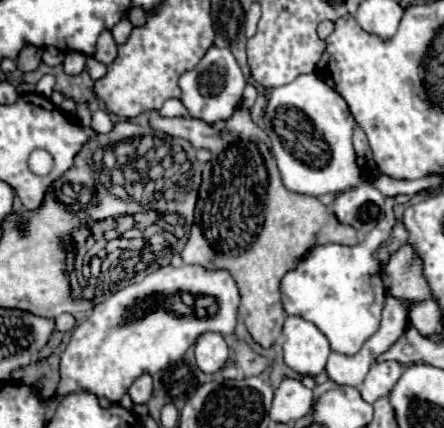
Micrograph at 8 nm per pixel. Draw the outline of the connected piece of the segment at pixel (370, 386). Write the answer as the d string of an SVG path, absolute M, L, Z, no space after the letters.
M378 362L370 368L364 384L360 386L360 394L366 402L374 402L380 396L388 396L394 384L402 374L402 366L398 362Z

